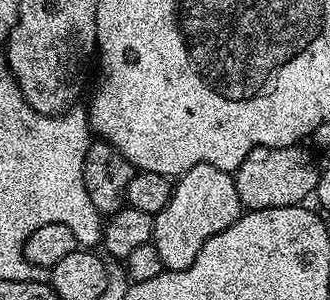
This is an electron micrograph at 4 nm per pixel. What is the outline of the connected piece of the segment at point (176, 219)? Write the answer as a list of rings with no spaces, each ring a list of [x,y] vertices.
[[[213,165],[190,167],[190,171],[175,178],[170,203],[155,214],[150,244],[158,247],[165,270],[182,271],[190,267],[194,259],[198,259],[198,251],[206,247],[206,239],[218,235],[218,231],[226,231],[226,227],[230,227],[241,212],[235,179],[229,170]]]

